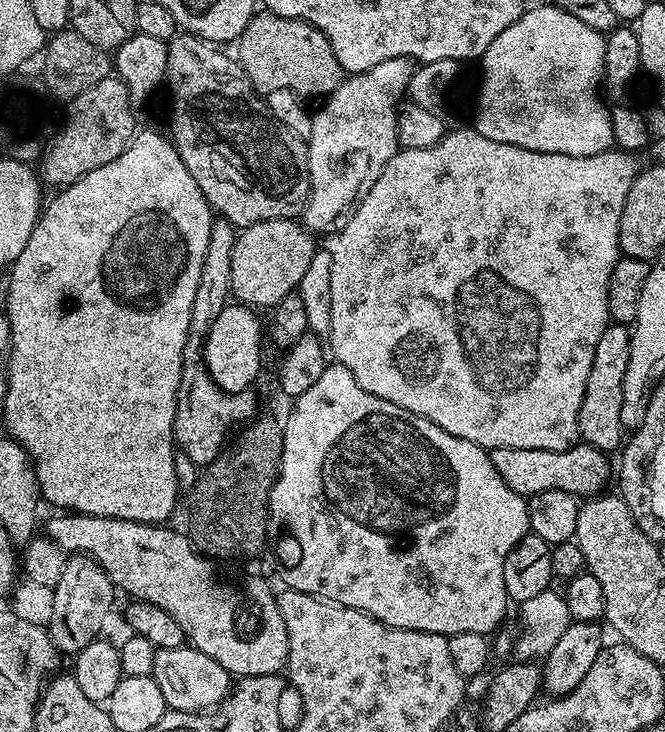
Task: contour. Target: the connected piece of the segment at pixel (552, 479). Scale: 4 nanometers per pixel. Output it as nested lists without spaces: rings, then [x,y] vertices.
[[[577,443],[575,448],[564,452],[558,450],[518,450],[517,448],[494,448],[490,455],[494,470],[519,496],[529,497],[542,494],[542,490],[566,490],[578,498],[599,496],[608,484],[608,475],[614,468],[608,465],[609,457],[589,444]]]

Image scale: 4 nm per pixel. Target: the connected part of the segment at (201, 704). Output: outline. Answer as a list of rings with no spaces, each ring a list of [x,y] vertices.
[[[181,646],[178,648],[157,648],[154,654],[152,676],[162,690],[165,705],[173,712],[207,712],[220,707],[233,687],[233,677],[214,658],[206,658],[197,648]]]

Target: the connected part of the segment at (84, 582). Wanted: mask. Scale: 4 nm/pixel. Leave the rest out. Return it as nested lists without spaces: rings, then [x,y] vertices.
[[[83,554],[69,555],[53,590],[53,618],[48,626],[49,632],[59,653],[75,656],[99,637],[118,590],[100,564],[91,556]]]

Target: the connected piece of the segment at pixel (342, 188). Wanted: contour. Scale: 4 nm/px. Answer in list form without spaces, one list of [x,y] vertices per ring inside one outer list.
[[[392,58],[380,62],[378,66],[370,66],[370,70],[365,72],[345,75],[343,82],[321,103],[324,105],[312,112],[312,129],[306,137],[308,198],[302,209],[302,223],[309,232],[335,234],[344,228],[346,222],[350,222],[352,212],[362,202],[362,198],[366,198],[370,186],[378,182],[390,158],[396,156],[400,148],[396,133],[396,113],[398,105],[405,99],[413,71],[413,61],[406,58]]]

